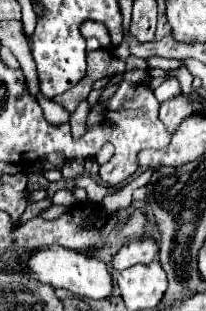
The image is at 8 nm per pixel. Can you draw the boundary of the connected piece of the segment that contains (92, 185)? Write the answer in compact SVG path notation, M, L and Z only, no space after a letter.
M88 174L76 176L76 178L74 178L74 184L76 184L78 188L84 188L84 190L88 192L88 198L90 198L90 200L94 200L94 202L102 202L102 198L104 198L104 196L108 196L108 194L114 194L114 192L116 192L114 188L100 186L100 184L98 184L92 176L88 176Z

